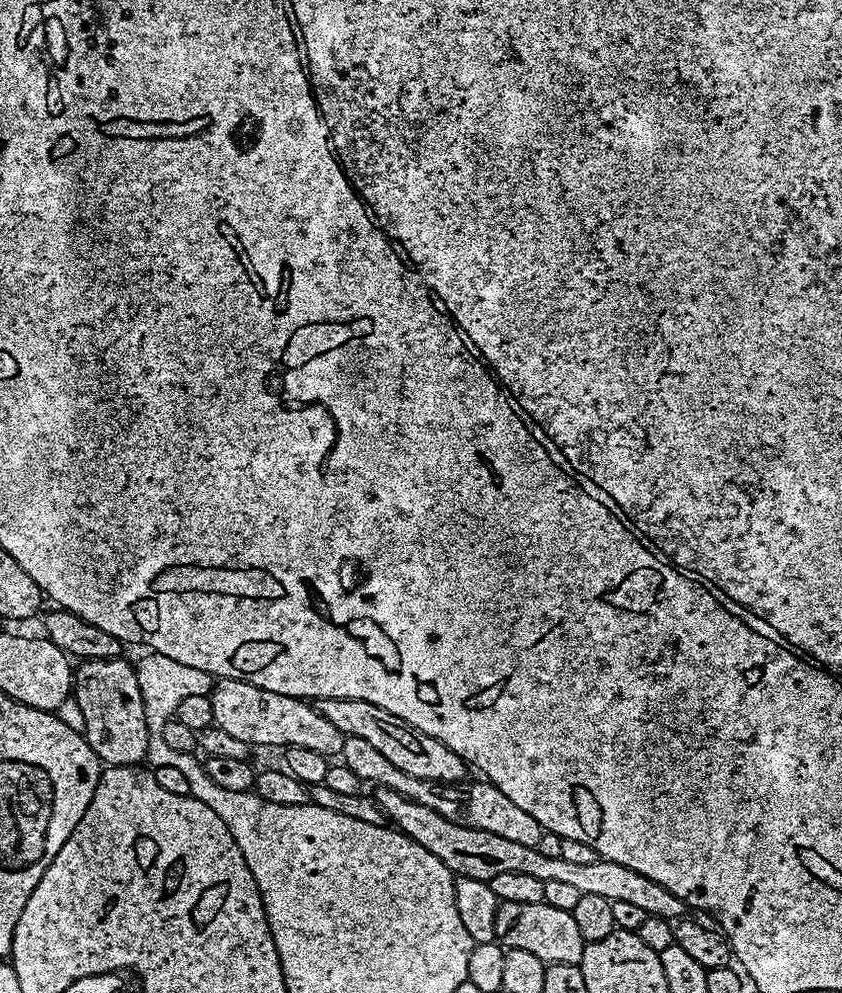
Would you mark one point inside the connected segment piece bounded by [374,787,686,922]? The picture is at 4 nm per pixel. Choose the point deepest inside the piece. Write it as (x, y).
(469, 853)

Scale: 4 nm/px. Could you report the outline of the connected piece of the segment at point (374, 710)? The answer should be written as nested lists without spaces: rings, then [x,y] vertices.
[[[326,698],[315,701],[314,707],[345,736],[362,738],[374,750],[379,750],[382,758],[386,758],[402,774],[410,774],[410,778],[423,780],[438,780],[441,784],[459,784],[470,772],[465,764],[450,746],[438,742],[438,738],[430,738],[430,734],[422,734],[417,728],[410,727],[402,718],[394,718],[390,710],[382,710],[382,706],[374,706],[374,702],[366,702],[358,698]]]

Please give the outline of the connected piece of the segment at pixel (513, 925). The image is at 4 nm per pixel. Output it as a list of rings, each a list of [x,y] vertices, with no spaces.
[[[500,901],[498,918],[494,918],[494,930],[495,943],[505,949],[526,950],[542,958],[542,962],[546,965],[579,964],[584,953],[584,939],[578,931],[578,925],[574,923],[572,913],[557,910],[546,903]]]

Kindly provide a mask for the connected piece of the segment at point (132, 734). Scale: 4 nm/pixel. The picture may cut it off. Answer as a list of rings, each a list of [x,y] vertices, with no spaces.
[[[127,659],[118,660],[85,660],[75,669],[74,672],[74,698],[78,702],[78,710],[82,710],[82,718],[86,718],[86,730],[82,733],[85,740],[94,750],[94,754],[105,765],[131,764],[139,765],[148,754],[148,727],[146,726],[146,710],[142,702],[142,690],[138,686],[138,674],[131,663],[127,664]]]

